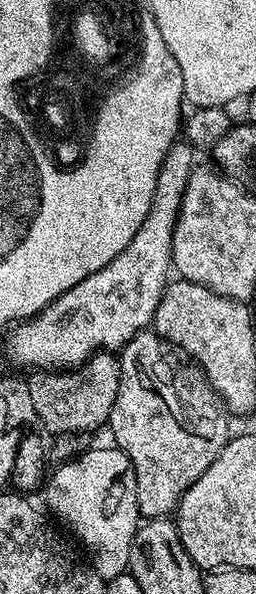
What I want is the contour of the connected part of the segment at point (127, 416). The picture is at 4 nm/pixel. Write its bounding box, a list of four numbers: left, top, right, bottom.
[108,329,232,520]

